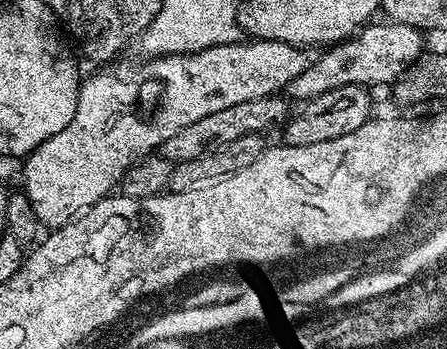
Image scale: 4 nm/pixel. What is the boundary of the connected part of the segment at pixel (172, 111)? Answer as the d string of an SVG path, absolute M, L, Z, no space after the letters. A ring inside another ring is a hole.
M241 40L230 46L211 46L198 51L196 54L174 54L161 57L159 60L149 61L152 63L145 68L144 75L141 78L136 74L96 74L93 78L85 77L80 83L78 108L74 112L74 120L70 120L70 124L66 124L66 128L62 128L62 132L50 136L50 140L46 140L38 149L27 155L22 162L22 165L24 165L24 186L22 186L22 190L23 193L27 194L28 201L32 203L32 211L36 213L36 217L40 219L41 223L45 227L55 228L64 225L65 222L73 221L77 215L87 210L89 206L109 197L119 187L120 182L124 179L125 172L137 158L159 151L164 142L170 140L170 136L174 136L182 128L194 124L194 120L202 120L202 116L222 112L222 108L234 108L234 104L246 104L254 101L255 98L270 98L287 91L290 83L298 80L298 76L302 76L302 72L306 72L306 68L310 68L310 64L314 64L318 57L317 51L312 48L291 46L285 42L251 41L246 43L247 41Z

